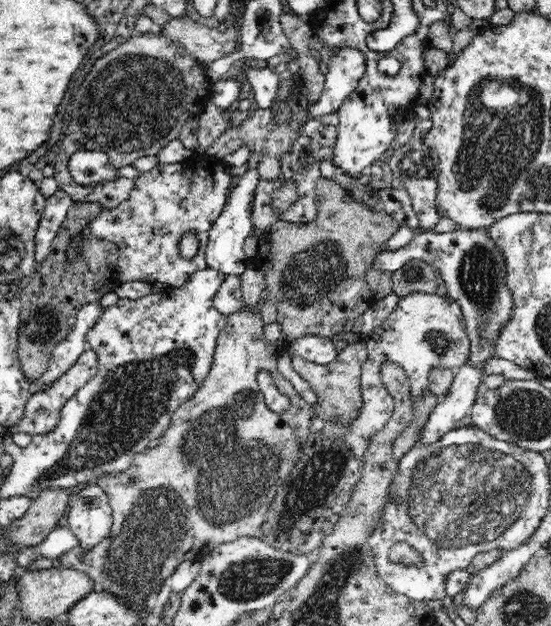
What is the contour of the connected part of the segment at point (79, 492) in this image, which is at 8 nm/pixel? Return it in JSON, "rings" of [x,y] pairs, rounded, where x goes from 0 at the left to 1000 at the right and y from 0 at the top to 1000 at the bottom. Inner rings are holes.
{"rings":[[[174,770],[136,781],[127,791],[114,835],[142,861],[142,874],[154,882],[200,858],[203,808],[191,783]]]}

